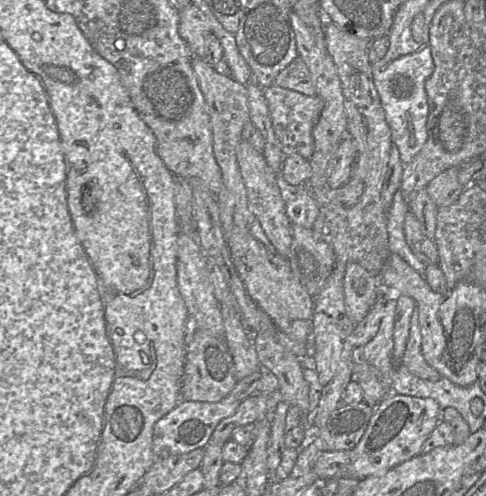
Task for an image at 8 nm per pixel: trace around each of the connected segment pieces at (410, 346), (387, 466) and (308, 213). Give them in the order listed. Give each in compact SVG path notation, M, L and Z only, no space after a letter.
M414 307L410 320L409 336L401 363L416 377L436 382L441 375L431 367L422 354L422 336L419 326L419 309Z
M389 393L374 408L364 434L350 450L350 465L345 476L358 480L382 476L393 467L420 455L424 442L442 420L442 410L432 398Z
M304 186L296 187L285 200L287 216L292 224L312 228L319 213L320 205Z

